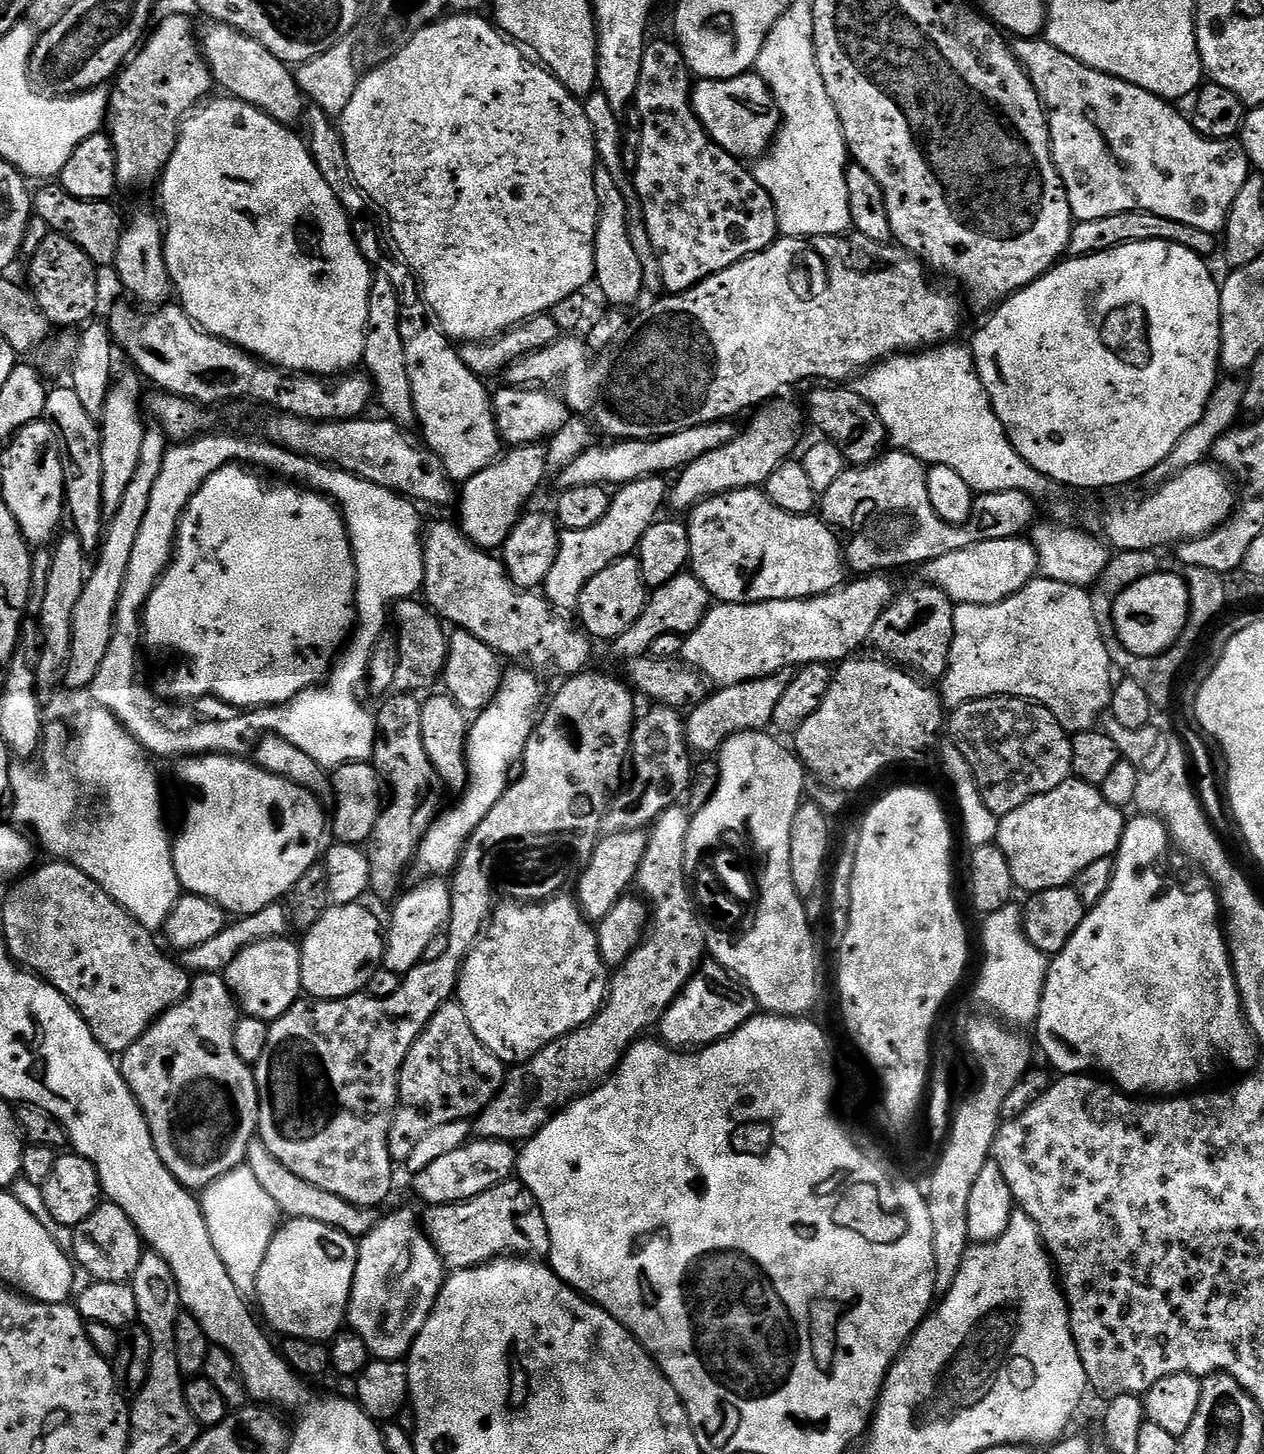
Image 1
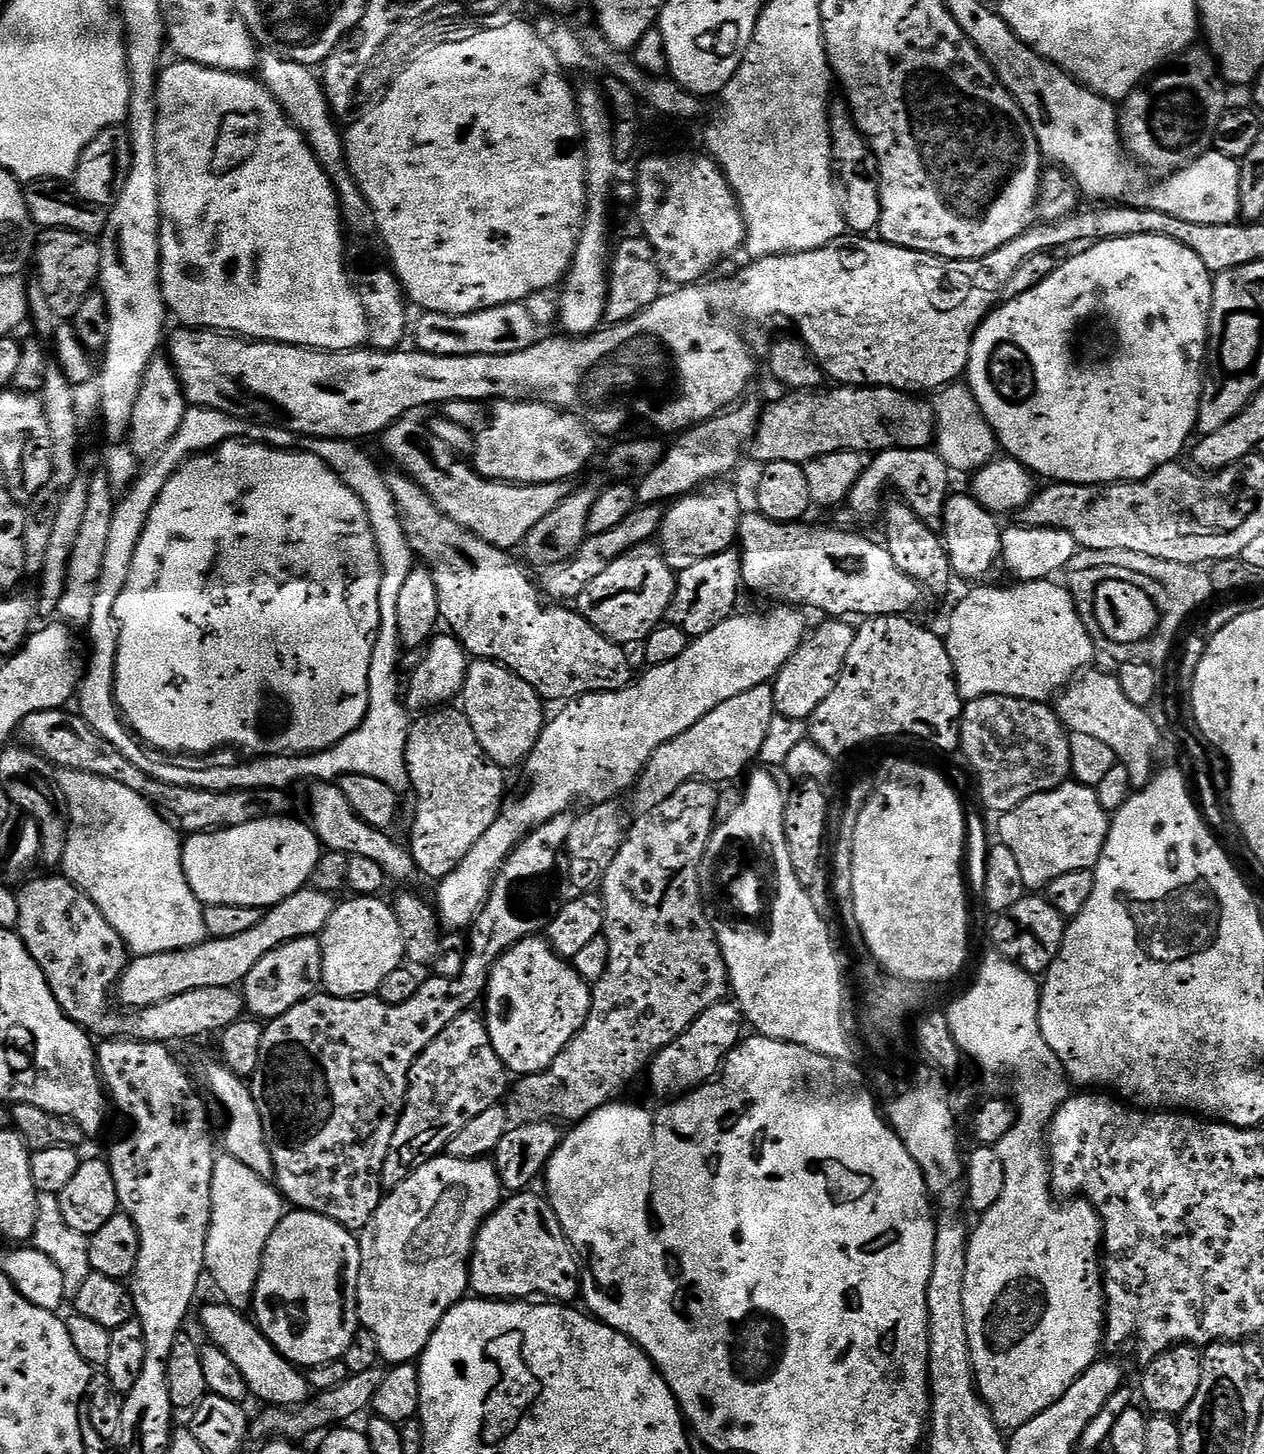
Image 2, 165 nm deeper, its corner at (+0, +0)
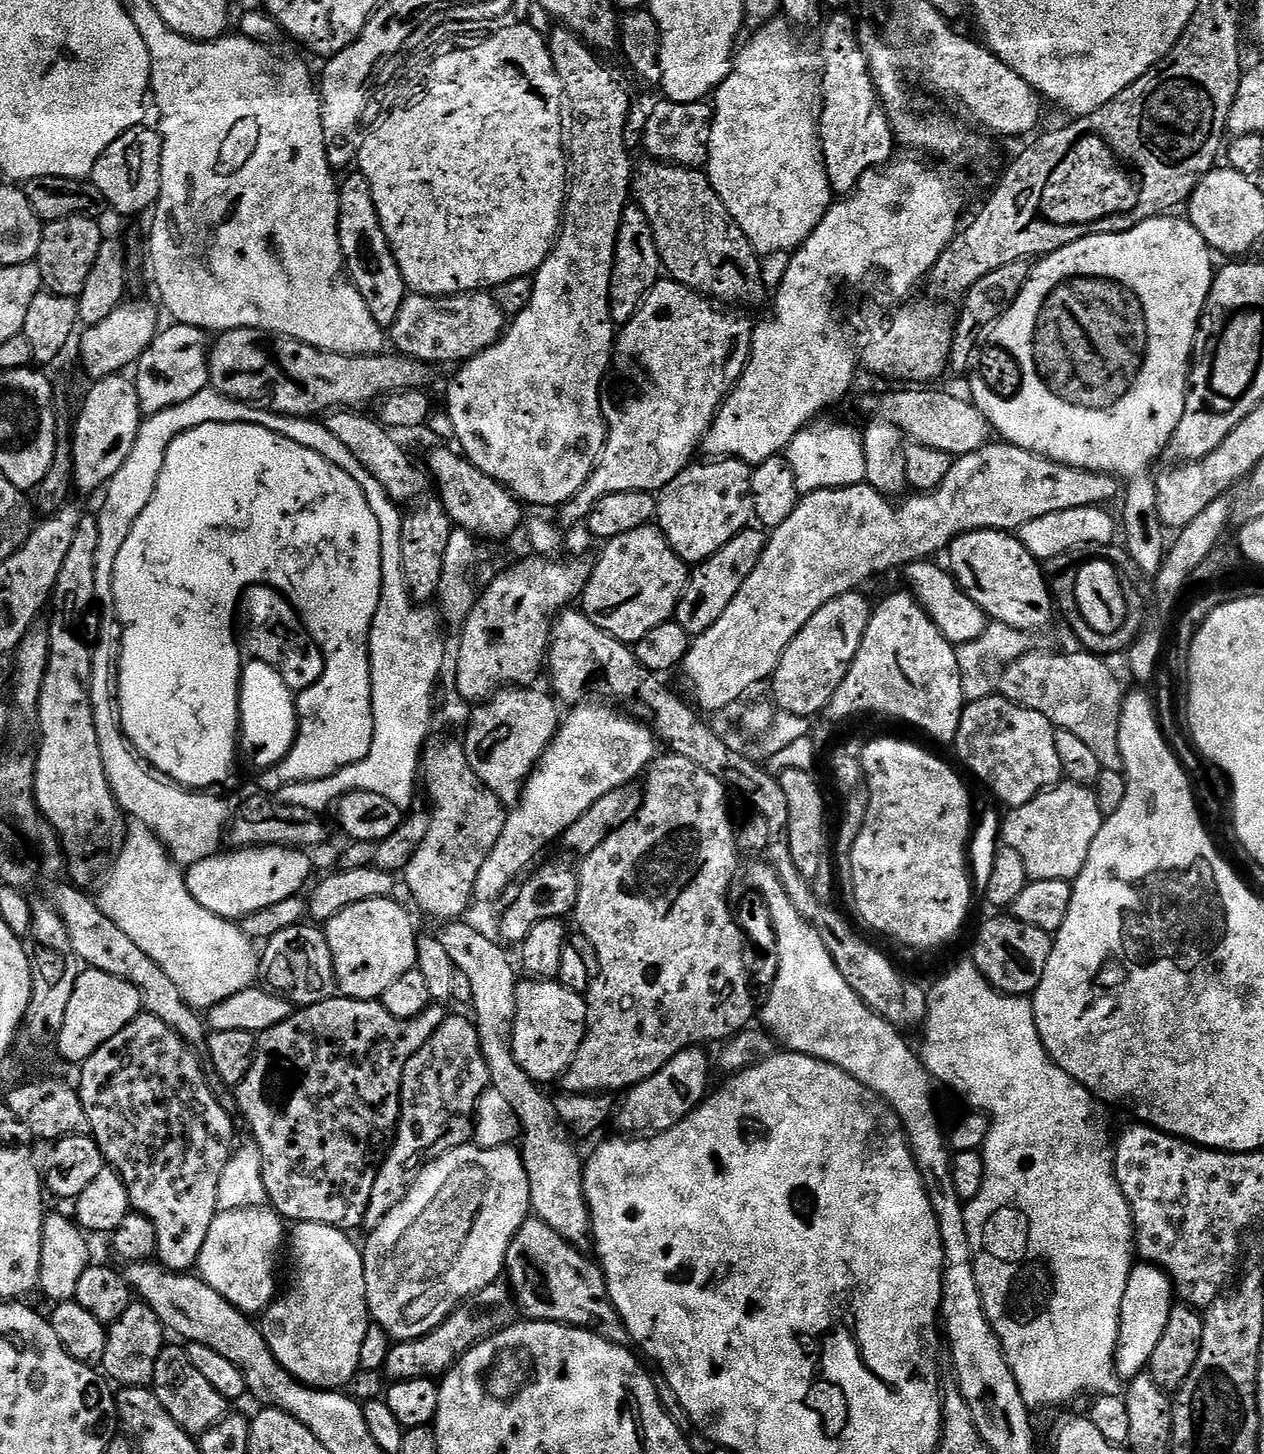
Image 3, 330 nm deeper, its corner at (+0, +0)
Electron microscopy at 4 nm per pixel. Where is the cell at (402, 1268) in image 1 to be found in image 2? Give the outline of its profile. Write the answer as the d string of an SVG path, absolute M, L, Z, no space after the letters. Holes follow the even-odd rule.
M441 1154L391 1189L374 1218L359 1229L360 1328L374 1334L385 1365L415 1361L446 1313L465 1299L476 1236L505 1192L491 1159L459 1160Z

